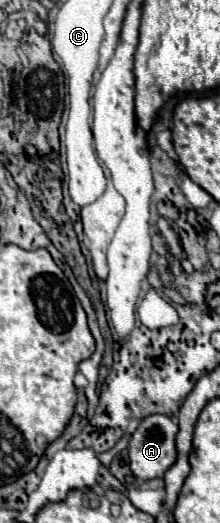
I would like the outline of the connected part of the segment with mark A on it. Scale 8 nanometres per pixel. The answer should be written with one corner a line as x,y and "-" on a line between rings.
147,415
129,441
129,467
137,479
163,477
177,459
175,435
179,427
167,415

